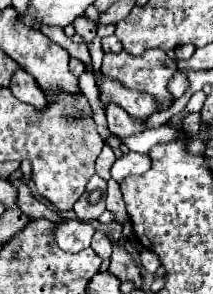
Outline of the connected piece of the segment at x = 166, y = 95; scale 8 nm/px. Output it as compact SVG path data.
M148 50L142 56L130 56L126 52L104 54L104 70L102 70L102 74L106 78L118 80L124 88L154 96L154 100L158 104L158 110L168 110L172 106L172 102L174 102L174 96L168 90L168 80L176 74L176 70L178 70L176 62L164 50Z

